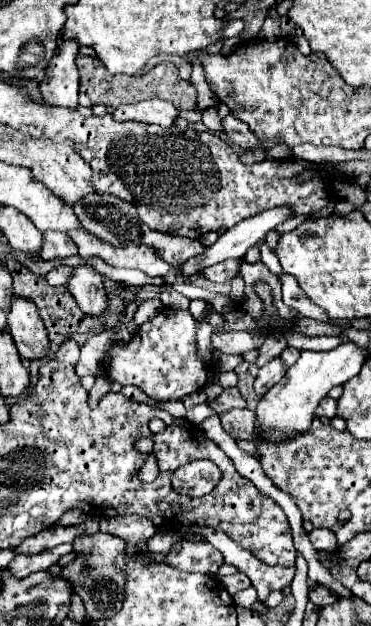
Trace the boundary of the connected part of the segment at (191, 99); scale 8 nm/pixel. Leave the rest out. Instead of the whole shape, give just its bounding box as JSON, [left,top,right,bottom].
[77,56,197,110]

